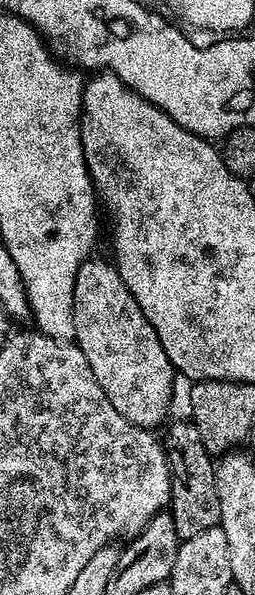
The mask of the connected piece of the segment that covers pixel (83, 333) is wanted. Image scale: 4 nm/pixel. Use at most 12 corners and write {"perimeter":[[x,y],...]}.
{"perimeter":[[116,263],[75,284],[76,343],[133,425],[168,417],[177,375]]}

